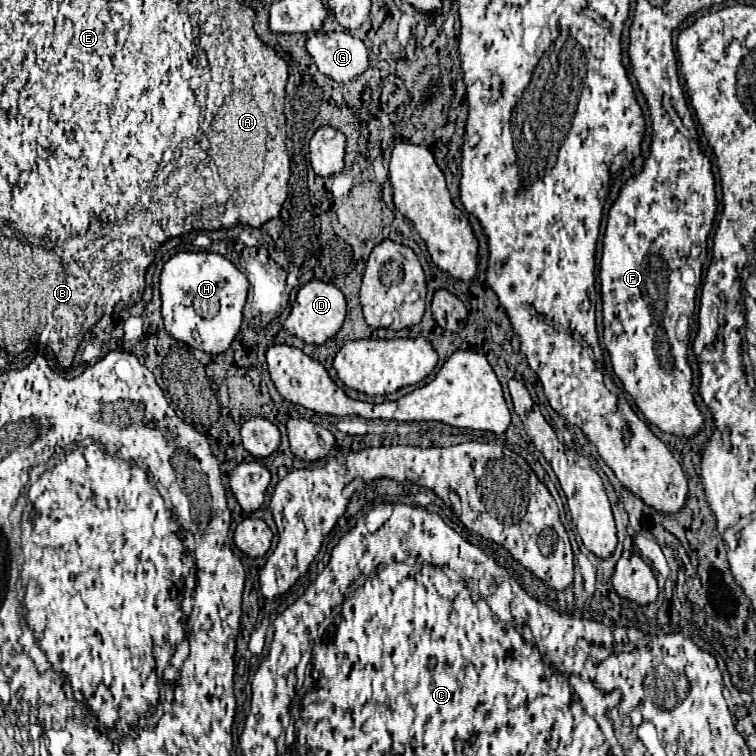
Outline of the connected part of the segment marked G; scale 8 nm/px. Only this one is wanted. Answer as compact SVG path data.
M348 32L308 36L306 50L318 70L336 82L350 82L368 68L368 50L364 42Z

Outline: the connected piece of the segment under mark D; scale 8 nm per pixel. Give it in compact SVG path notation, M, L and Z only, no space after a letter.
M312 280L298 290L296 302L292 304L290 316L284 322L284 330L306 344L324 344L330 340L342 326L346 316L346 300L344 294L334 284L324 284L320 280Z

